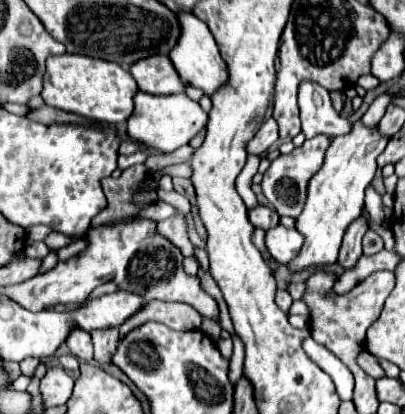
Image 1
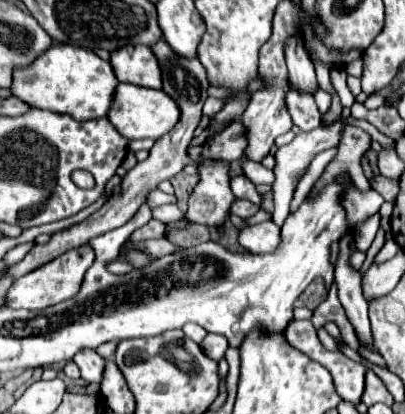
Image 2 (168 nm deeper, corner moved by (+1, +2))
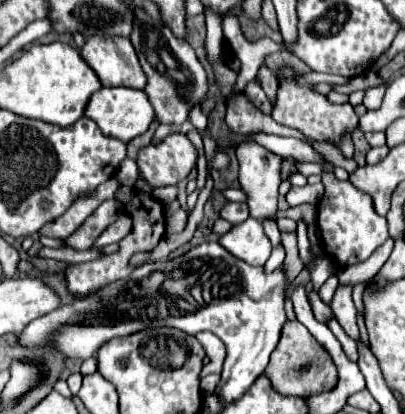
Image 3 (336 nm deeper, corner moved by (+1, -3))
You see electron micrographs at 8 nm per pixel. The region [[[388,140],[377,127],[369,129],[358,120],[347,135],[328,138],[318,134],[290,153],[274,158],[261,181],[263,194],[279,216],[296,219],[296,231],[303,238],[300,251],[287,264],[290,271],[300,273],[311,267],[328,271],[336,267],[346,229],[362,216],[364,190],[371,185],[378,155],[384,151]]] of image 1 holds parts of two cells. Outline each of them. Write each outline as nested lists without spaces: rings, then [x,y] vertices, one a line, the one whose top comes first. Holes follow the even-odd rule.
[[[361,120],[353,123],[347,135],[331,138],[323,163],[308,181],[304,208],[296,217],[295,228],[303,238],[303,245],[287,266],[293,273],[314,267],[315,270],[332,269],[337,265],[339,249],[349,225],[362,216],[365,189],[371,185],[377,169],[377,158],[388,138],[379,129],[367,128]]]
[[[318,134],[313,139],[306,139],[300,147],[292,149],[290,153],[274,158],[263,175],[261,187],[268,205],[274,208],[279,216],[286,215],[296,218],[300,215],[302,208],[304,208],[308,181],[315,174],[315,170],[321,167],[330,142],[331,138]]]

